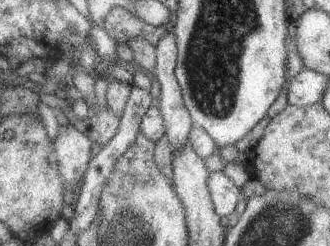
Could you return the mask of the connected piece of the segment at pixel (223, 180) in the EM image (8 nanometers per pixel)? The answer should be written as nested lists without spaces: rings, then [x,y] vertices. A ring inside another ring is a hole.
[[[210,172],[208,187],[214,209],[220,217],[234,212],[242,193],[241,188],[237,187],[229,176],[224,172]]]

